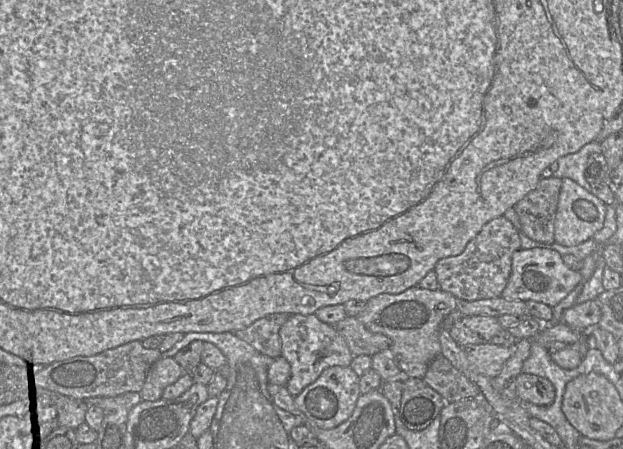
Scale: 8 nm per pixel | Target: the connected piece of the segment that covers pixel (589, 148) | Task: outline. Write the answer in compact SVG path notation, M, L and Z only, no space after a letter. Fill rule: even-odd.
M596 141L587 143L579 151L557 159L558 169L551 177L570 178L591 192L592 185L585 178L587 161L591 154L601 152L601 143Z

